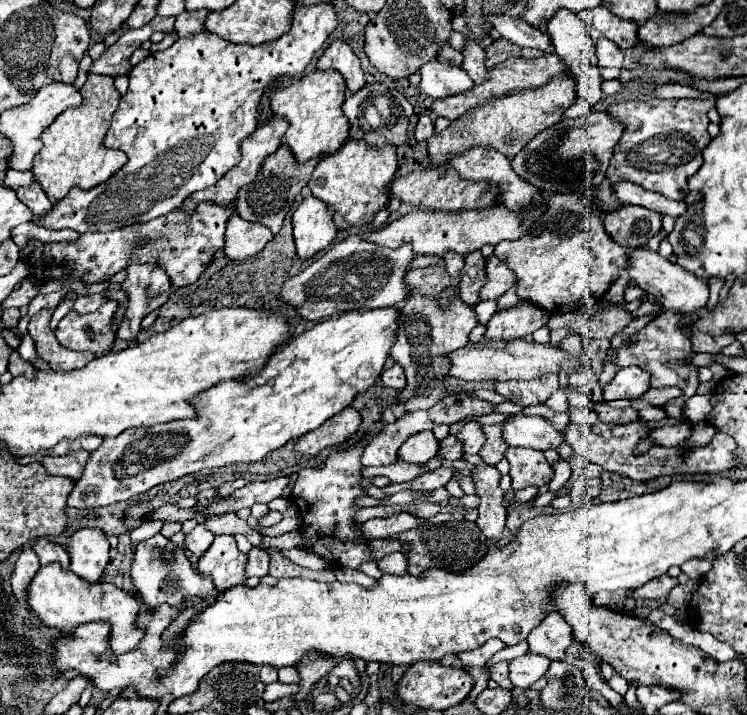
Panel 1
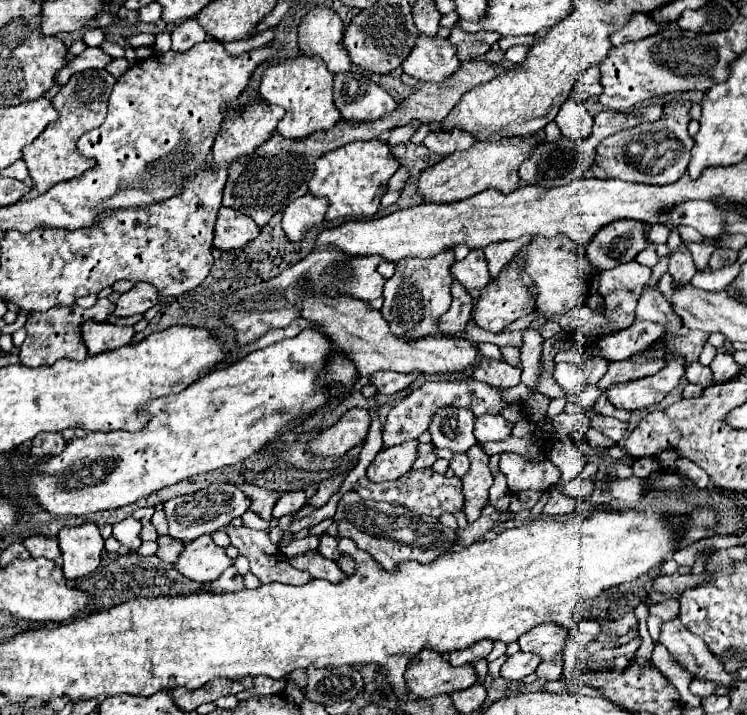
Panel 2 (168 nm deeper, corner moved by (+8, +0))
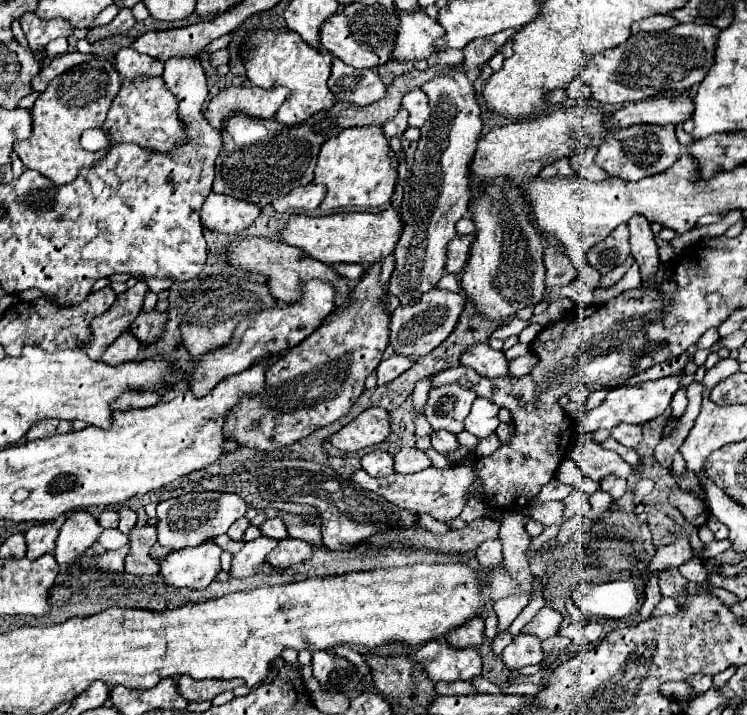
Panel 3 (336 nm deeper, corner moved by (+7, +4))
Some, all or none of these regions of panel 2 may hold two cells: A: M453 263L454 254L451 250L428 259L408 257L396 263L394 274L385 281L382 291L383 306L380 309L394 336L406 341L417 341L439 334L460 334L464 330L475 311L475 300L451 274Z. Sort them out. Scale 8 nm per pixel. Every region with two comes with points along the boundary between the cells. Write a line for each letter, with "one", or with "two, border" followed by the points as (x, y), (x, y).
A: two, border (453, 278), (450, 287), (452, 299), (448, 308), (439, 317), (437, 329), (439, 333)

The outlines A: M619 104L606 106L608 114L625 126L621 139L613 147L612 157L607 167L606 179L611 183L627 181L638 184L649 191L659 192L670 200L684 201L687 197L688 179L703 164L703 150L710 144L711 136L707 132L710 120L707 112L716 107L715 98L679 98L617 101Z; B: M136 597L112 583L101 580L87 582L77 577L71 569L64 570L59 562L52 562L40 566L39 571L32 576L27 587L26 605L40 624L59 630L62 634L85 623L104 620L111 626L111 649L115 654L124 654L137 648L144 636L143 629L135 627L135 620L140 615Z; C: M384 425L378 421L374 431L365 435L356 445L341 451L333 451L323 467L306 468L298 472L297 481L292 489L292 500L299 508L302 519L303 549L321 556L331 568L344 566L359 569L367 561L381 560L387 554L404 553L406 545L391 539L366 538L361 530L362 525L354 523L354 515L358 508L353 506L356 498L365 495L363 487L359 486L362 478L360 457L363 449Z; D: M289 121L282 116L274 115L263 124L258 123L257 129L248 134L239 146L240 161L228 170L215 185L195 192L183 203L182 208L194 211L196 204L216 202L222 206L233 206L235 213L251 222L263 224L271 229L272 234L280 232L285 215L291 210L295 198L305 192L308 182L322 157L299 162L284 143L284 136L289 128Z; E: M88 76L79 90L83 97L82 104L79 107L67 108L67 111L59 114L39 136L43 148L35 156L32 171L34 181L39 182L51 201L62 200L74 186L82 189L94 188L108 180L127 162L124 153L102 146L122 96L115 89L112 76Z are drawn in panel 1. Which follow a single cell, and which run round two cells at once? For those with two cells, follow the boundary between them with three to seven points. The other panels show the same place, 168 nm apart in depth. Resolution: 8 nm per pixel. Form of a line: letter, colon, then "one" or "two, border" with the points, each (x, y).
A: one
B: one
C: one
D: two, border (283, 143), (262, 162), (254, 178), (236, 192), (234, 207)
E: one

